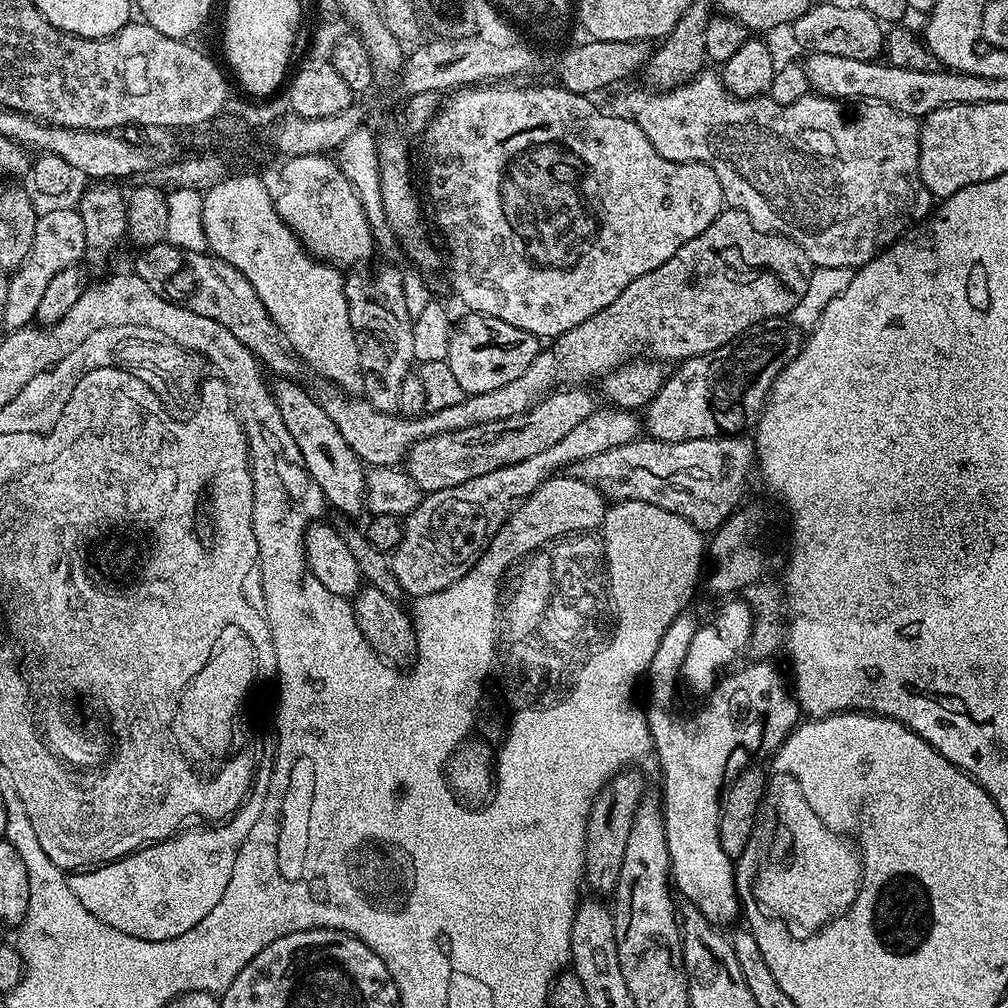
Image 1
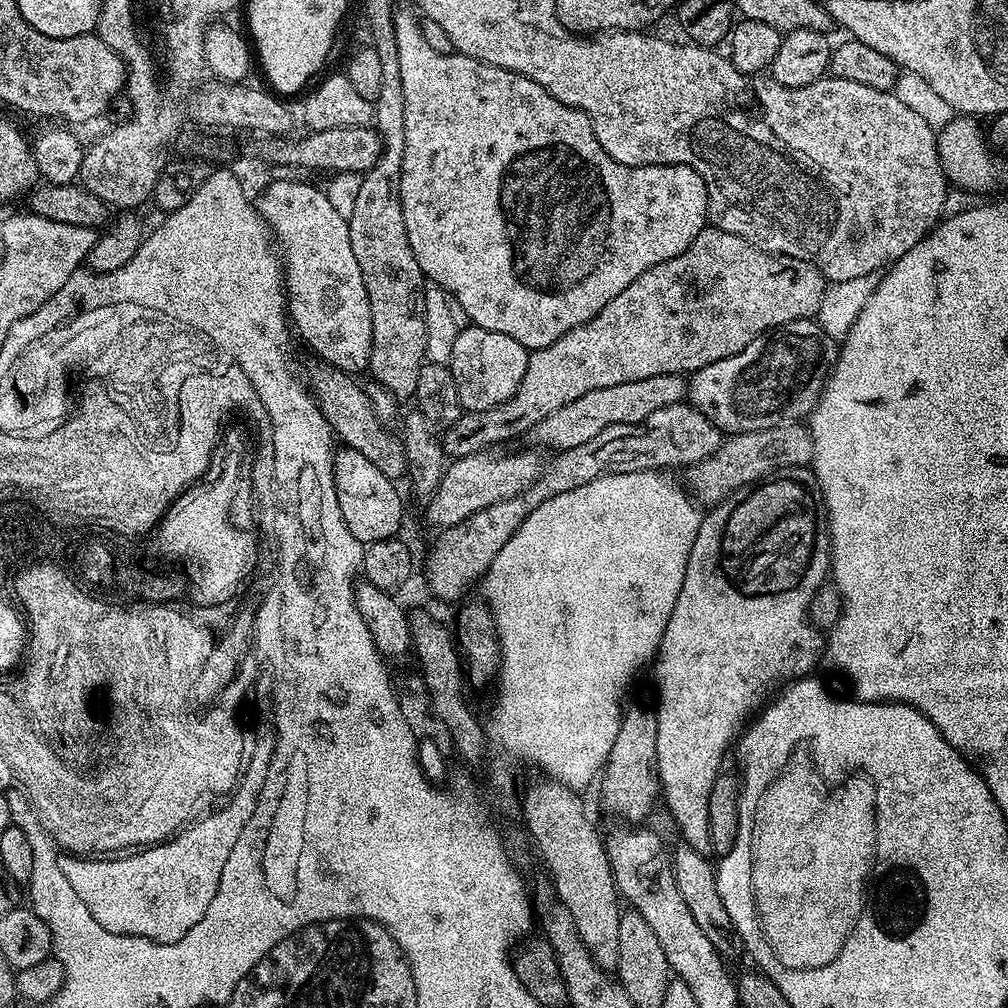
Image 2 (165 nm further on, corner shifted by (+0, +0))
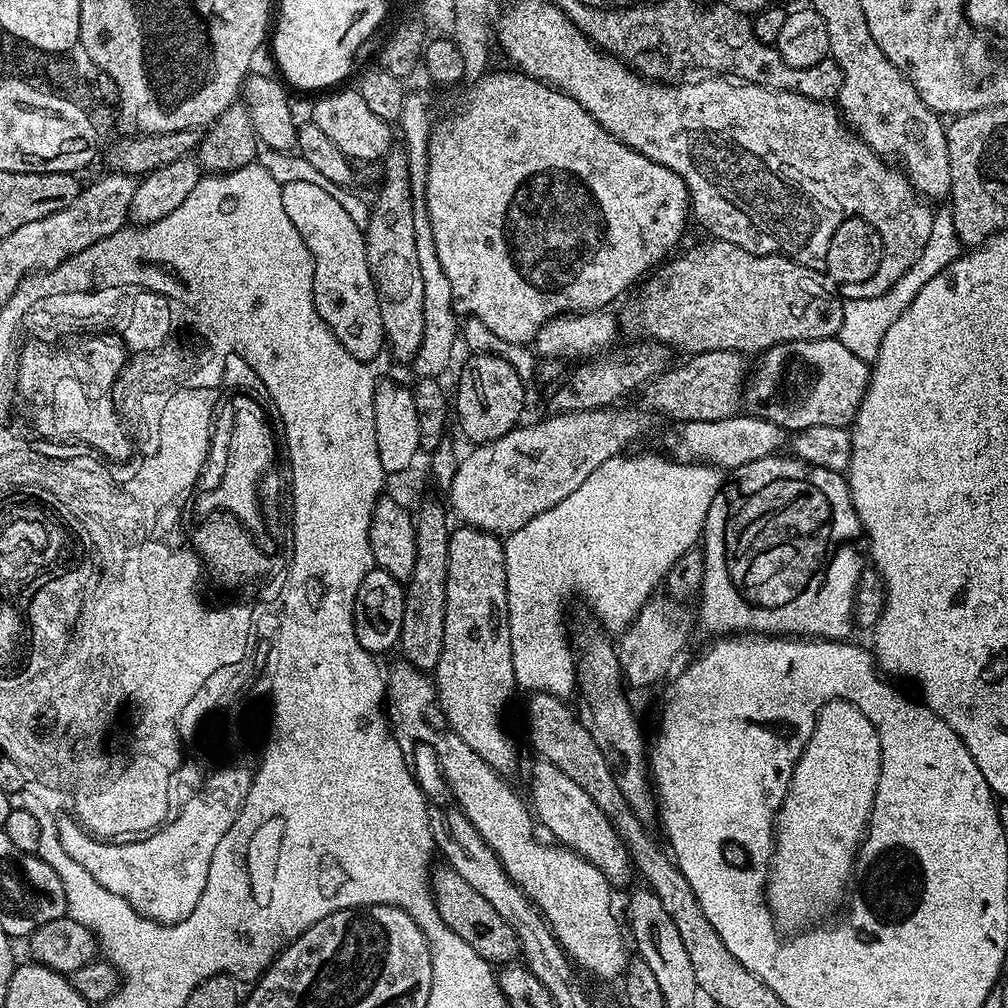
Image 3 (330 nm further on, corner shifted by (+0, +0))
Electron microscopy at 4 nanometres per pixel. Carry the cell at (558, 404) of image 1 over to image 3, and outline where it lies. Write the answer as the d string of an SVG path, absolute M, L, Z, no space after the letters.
M714 350L693 355L689 360L692 360L689 364L669 367L668 371L643 389L643 407L649 413L669 416L672 422L714 422L737 415L742 408L742 393L750 368L750 364L744 361L747 360L745 353Z

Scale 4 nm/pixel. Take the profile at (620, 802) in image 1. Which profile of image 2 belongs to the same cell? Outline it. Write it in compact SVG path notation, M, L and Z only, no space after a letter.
M625 707L618 726L618 738L614 738L614 746L610 746L610 754L604 763L598 785L605 810L612 816L621 816L629 825L639 825L643 821L640 819L652 810L652 795L658 792L657 746L658 722L655 711L651 707Z

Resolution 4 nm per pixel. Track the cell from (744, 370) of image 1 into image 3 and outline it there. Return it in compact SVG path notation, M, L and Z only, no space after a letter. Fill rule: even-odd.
M838 338L775 344L764 359L768 360L751 369L742 393L743 403L751 415L774 422L792 434L810 426L848 428L855 420L868 389L870 364L858 358L858 354L850 354ZM791 360L800 360L800 384L788 377Z

